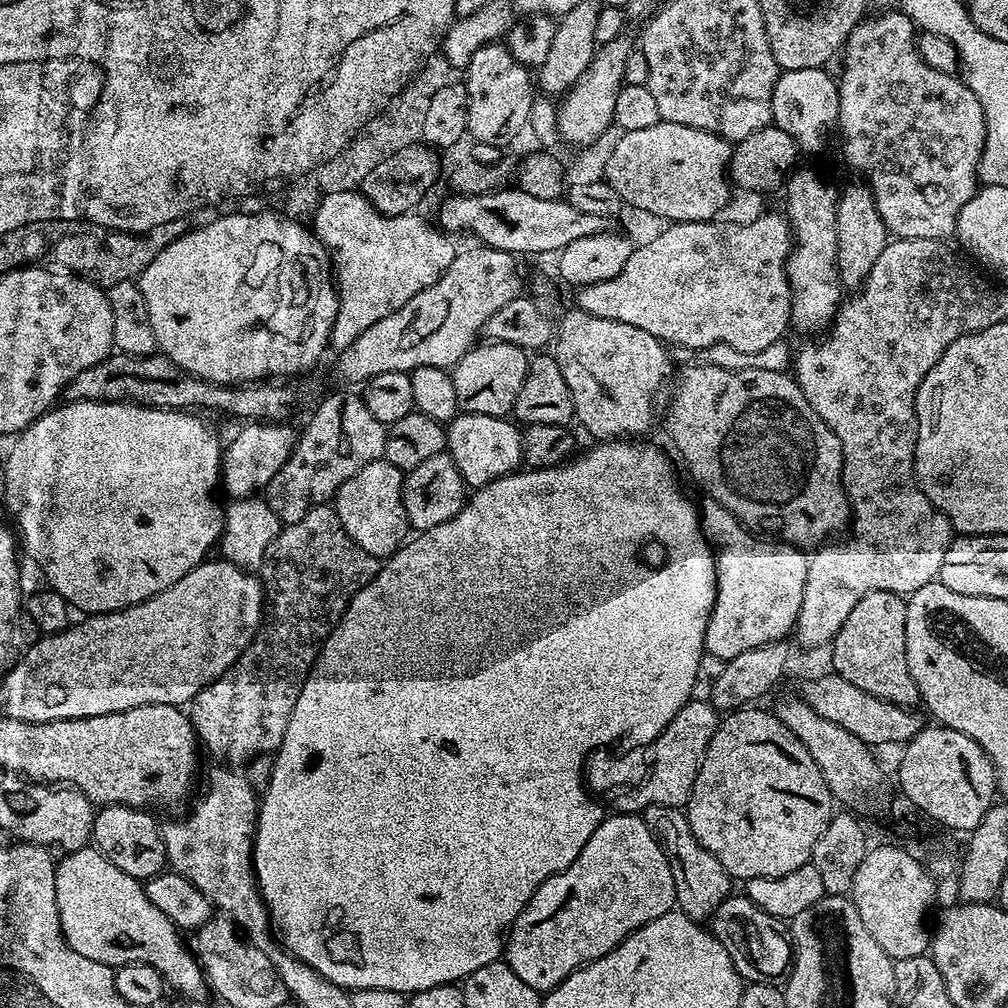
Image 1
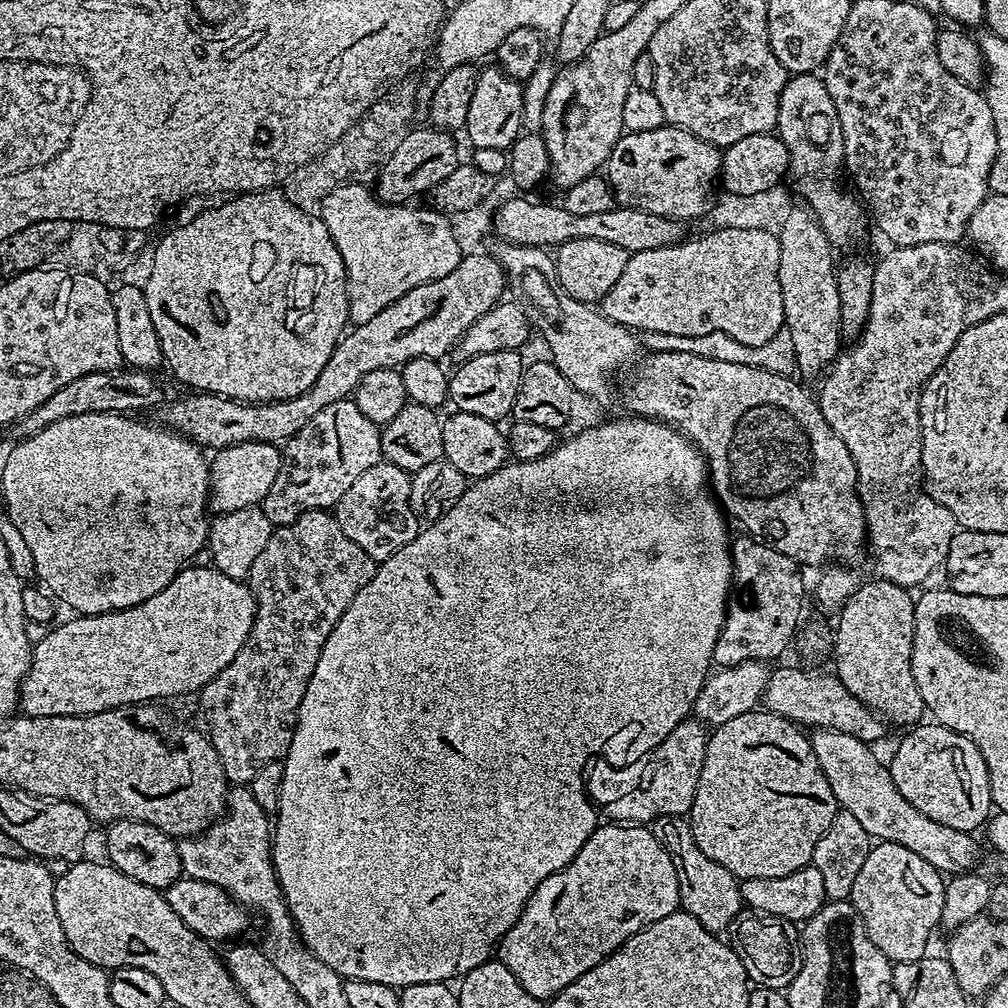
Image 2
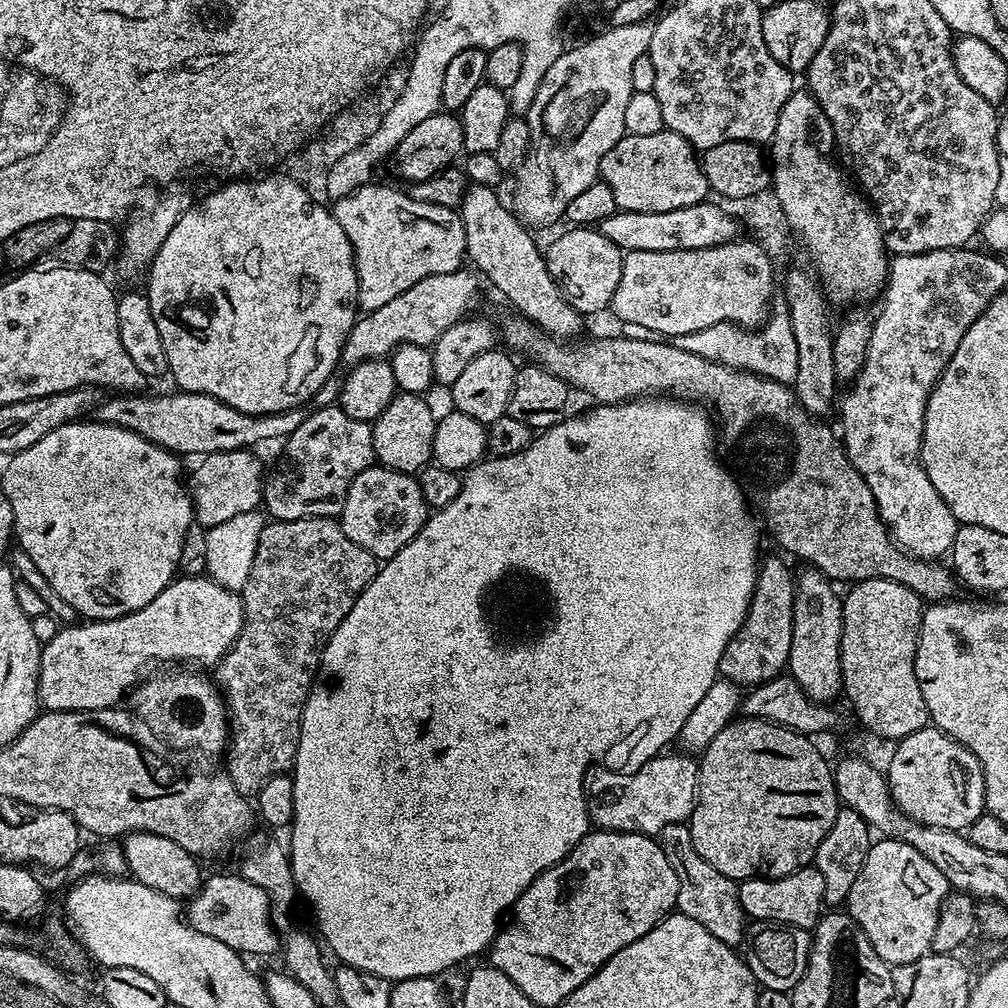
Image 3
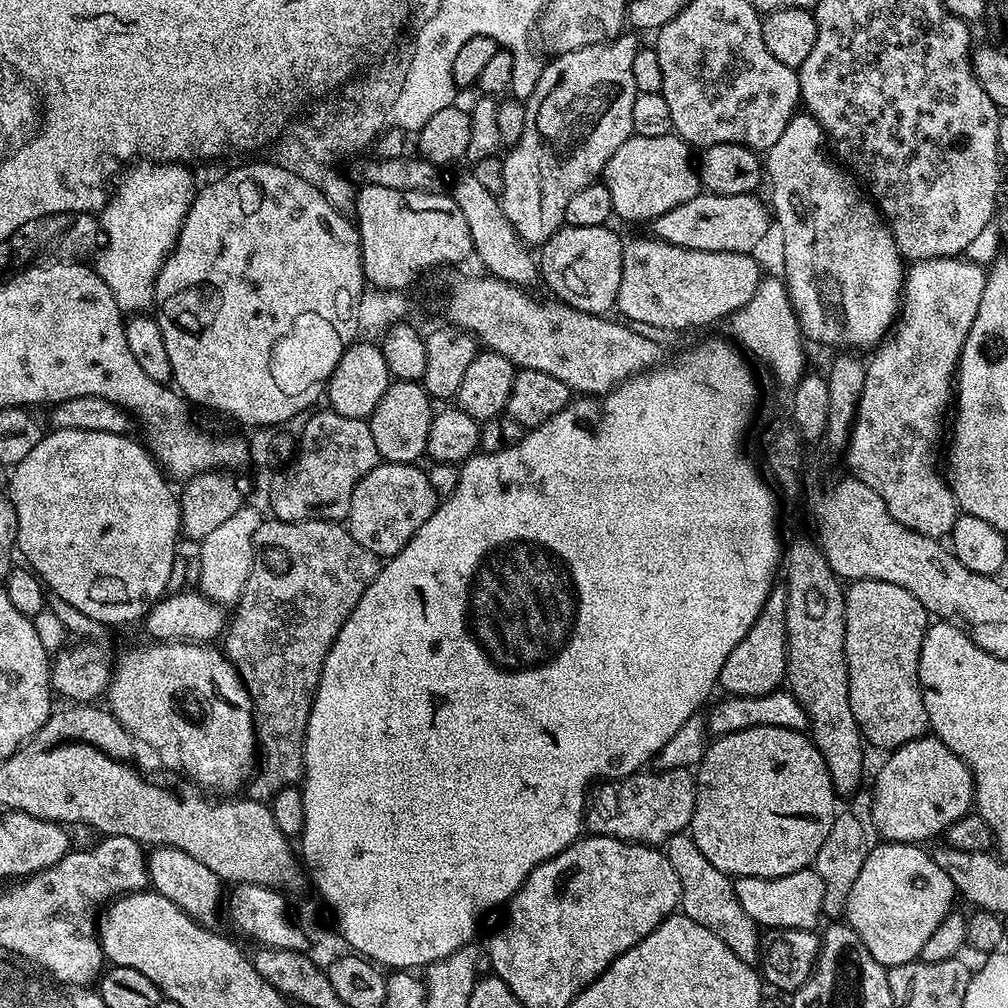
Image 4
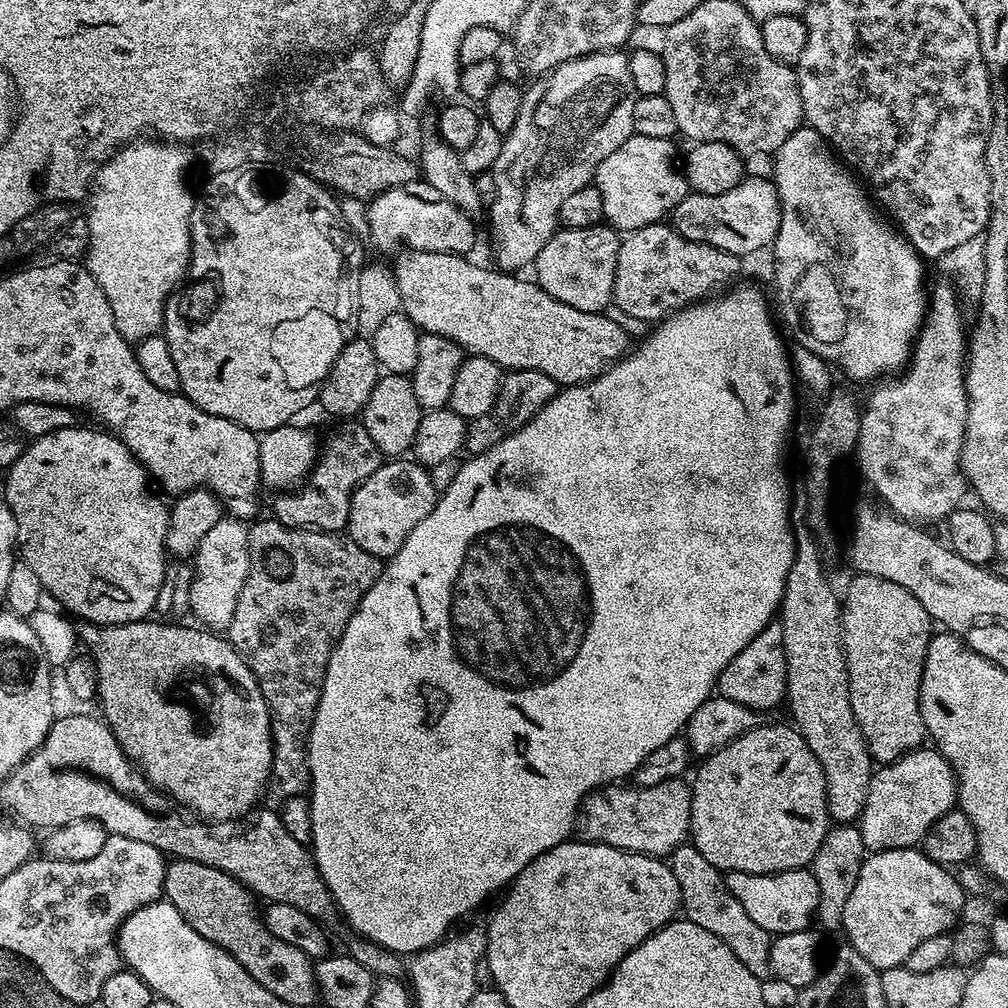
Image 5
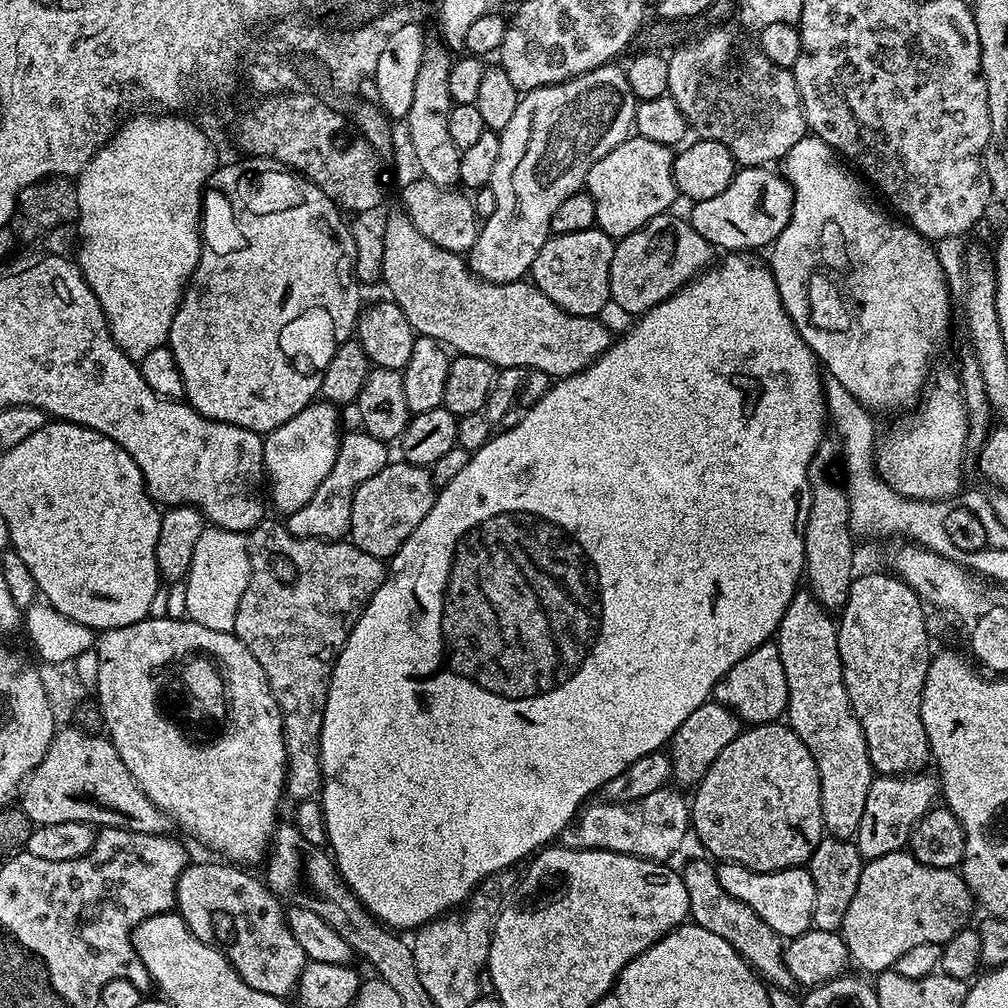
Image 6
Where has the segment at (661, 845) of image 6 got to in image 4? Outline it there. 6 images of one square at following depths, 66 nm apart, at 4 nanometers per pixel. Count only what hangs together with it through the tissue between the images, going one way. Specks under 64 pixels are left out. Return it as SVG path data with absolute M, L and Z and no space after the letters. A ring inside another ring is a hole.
M686 768L648 771L641 770L615 782L597 783L587 793L584 824L591 835L660 846L671 836L681 835L691 825L696 801L695 775Z

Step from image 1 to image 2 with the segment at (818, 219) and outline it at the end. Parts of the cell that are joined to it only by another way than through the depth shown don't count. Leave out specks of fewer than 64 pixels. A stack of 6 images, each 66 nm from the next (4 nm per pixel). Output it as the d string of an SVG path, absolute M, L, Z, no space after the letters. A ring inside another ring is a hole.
M802 204L793 205L778 235L778 282L782 289L784 328L792 338L799 375L803 379L812 378L829 367L839 356L842 346L841 296L838 294L836 264L832 262L834 246L811 209Z

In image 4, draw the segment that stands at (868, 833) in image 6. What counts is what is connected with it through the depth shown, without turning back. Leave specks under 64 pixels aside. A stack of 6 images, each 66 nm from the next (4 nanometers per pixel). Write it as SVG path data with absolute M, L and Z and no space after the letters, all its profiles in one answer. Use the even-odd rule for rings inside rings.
M931 734L920 736L906 742L900 748L891 749L888 761L880 768L876 776L876 785L872 788L872 824L876 827L879 839L893 844L915 844L928 840L931 836L947 833L949 826L958 822L958 818L969 815L974 808L974 785L972 772L942 741Z

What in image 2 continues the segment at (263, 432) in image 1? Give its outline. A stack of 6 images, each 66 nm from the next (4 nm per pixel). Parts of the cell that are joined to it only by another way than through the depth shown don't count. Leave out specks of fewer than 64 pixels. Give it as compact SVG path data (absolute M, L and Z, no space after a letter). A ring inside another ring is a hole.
M248 441L215 449L208 470L208 503L211 511L223 514L263 505L266 490L278 478L282 452L275 444Z

